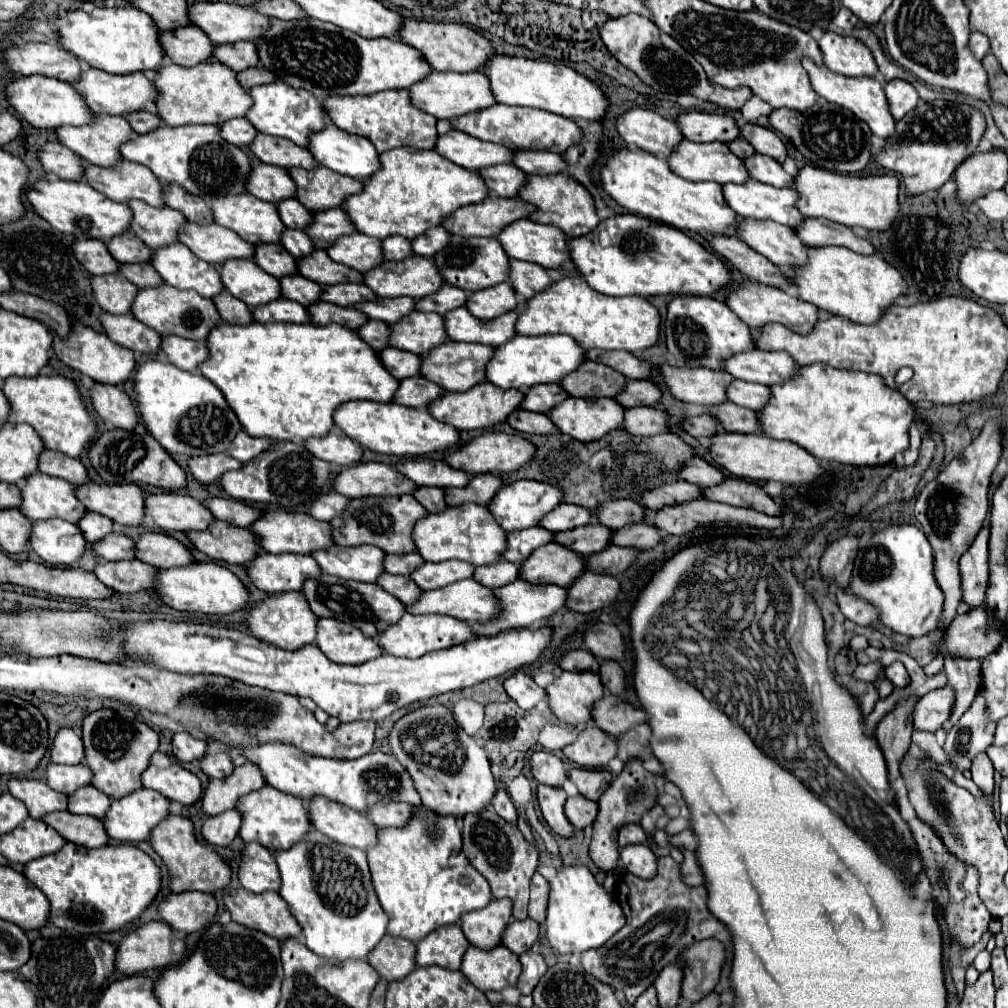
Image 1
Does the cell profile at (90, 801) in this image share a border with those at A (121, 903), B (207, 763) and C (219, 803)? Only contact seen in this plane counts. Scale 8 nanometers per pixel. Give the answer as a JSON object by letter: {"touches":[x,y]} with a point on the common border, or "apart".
{"A":"apart","B":"apart","C":"apart"}

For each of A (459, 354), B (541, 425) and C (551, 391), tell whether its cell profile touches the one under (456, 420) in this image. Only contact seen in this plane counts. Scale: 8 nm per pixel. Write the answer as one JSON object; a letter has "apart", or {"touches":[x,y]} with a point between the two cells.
{"A":{"touches":[465,390]},"B":{"touches":[511,412]},"C":{"touches":[521,400]}}

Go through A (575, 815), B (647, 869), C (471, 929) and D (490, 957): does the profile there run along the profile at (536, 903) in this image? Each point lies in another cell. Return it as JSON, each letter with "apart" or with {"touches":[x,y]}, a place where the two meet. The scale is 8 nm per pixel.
{"A":"apart","B":"apart","C":"apart","D":"apart"}

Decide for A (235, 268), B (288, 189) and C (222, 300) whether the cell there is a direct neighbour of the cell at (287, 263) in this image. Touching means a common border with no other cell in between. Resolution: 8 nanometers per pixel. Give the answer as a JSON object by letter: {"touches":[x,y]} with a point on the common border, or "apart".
{"A":{"touches":[264,271]},"B":"apart","C":"apart"}

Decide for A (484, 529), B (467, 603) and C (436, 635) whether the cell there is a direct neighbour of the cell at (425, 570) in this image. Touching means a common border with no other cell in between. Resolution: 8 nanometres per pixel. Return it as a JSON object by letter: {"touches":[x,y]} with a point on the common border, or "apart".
{"A":{"touches":[451,559]},"B":{"touches":[447,584]},"C":"apart"}

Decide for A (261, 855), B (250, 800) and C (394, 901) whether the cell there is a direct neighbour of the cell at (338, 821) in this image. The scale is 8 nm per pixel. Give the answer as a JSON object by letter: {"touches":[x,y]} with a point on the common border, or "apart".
{"A":"apart","B":{"touches":[308,815]},"C":{"touches":[375,842]}}

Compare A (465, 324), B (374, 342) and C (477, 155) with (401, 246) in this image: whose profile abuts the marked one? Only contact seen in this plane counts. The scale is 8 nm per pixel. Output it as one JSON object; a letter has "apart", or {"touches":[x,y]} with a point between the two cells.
{"A":"apart","B":"apart","C":"apart"}

